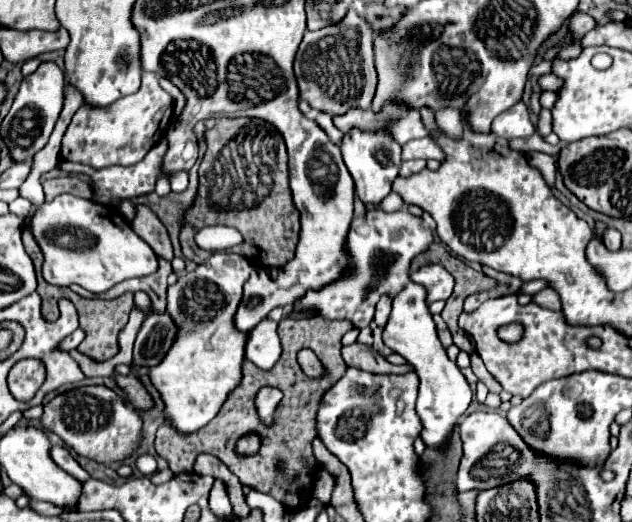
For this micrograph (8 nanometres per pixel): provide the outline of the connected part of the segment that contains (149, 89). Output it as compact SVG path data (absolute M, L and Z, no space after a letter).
M142 72L142 84L136 94L120 98L112 106L86 106L82 104L64 138L60 148L62 160L72 160L86 164L90 168L106 168L112 164L130 166L140 162L146 152L162 138L164 134L164 116L168 122L172 118L172 96L158 86L158 76L152 72Z

